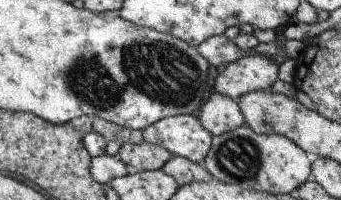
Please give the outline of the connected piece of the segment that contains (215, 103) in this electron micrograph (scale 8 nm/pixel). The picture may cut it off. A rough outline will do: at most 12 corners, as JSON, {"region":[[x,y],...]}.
{"region":[[215,92],[197,118],[213,136],[245,122],[238,100]]}

